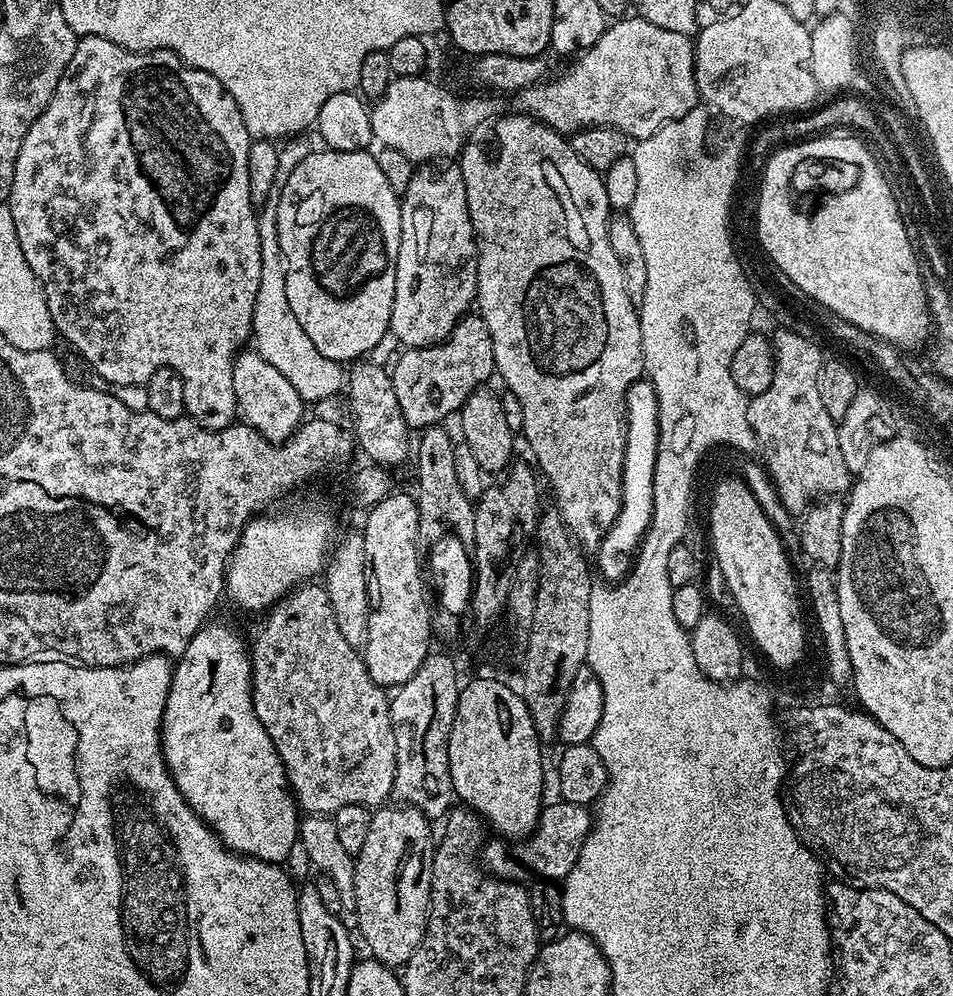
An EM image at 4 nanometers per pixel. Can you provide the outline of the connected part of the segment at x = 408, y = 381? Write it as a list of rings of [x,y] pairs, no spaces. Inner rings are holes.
[[[479,314],[463,316],[456,329],[441,344],[425,348],[404,348],[390,368],[394,395],[409,429],[423,430],[444,422],[448,415],[459,413],[461,406],[476,389],[485,387],[494,376],[494,338]]]

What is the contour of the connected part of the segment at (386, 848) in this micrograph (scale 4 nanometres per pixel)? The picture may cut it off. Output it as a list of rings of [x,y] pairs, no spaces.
[[[381,806],[372,812],[366,842],[354,858],[354,909],[360,936],[369,948],[371,959],[387,966],[403,966],[418,950],[428,925],[428,909],[432,907],[432,854],[434,836],[429,817],[416,808]]]

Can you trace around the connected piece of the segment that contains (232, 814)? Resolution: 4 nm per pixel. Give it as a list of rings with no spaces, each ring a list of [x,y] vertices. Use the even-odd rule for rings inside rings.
[[[212,623],[197,630],[190,646],[175,661],[172,685],[160,719],[164,765],[184,801],[203,818],[228,851],[283,865],[298,842],[298,804],[289,789],[282,758],[278,758],[270,734],[266,734],[254,714],[249,645],[230,625]]]

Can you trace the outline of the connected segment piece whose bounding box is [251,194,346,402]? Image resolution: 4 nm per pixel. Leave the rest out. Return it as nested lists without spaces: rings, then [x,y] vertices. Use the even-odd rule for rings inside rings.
[[[273,194],[266,198],[258,212],[262,279],[258,281],[258,298],[254,302],[251,339],[260,357],[270,362],[270,366],[274,366],[274,370],[278,370],[290,382],[290,386],[298,390],[304,401],[315,402],[331,396],[340,396],[346,384],[346,372],[341,361],[326,358],[318,354],[318,350],[314,350],[314,342],[306,338],[306,330],[298,326],[298,318],[294,318],[294,310],[290,310],[290,302],[286,302],[286,266],[282,246],[278,242],[277,206],[278,195]]]

